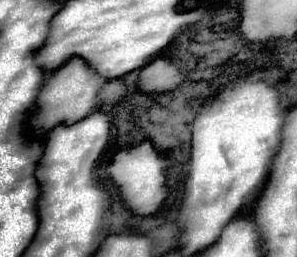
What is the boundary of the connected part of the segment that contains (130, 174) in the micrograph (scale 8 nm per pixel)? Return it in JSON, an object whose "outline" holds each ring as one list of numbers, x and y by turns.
{"outline":[[143,140,137,146,129,146,129,148,123,148,123,150,115,152,105,168,107,168,111,184,117,186,119,196,121,196,125,208,131,214,135,214,135,216,155,216,163,208,163,204,169,196,167,172,169,172,171,166,173,166,171,154,157,150,151,140]]}

